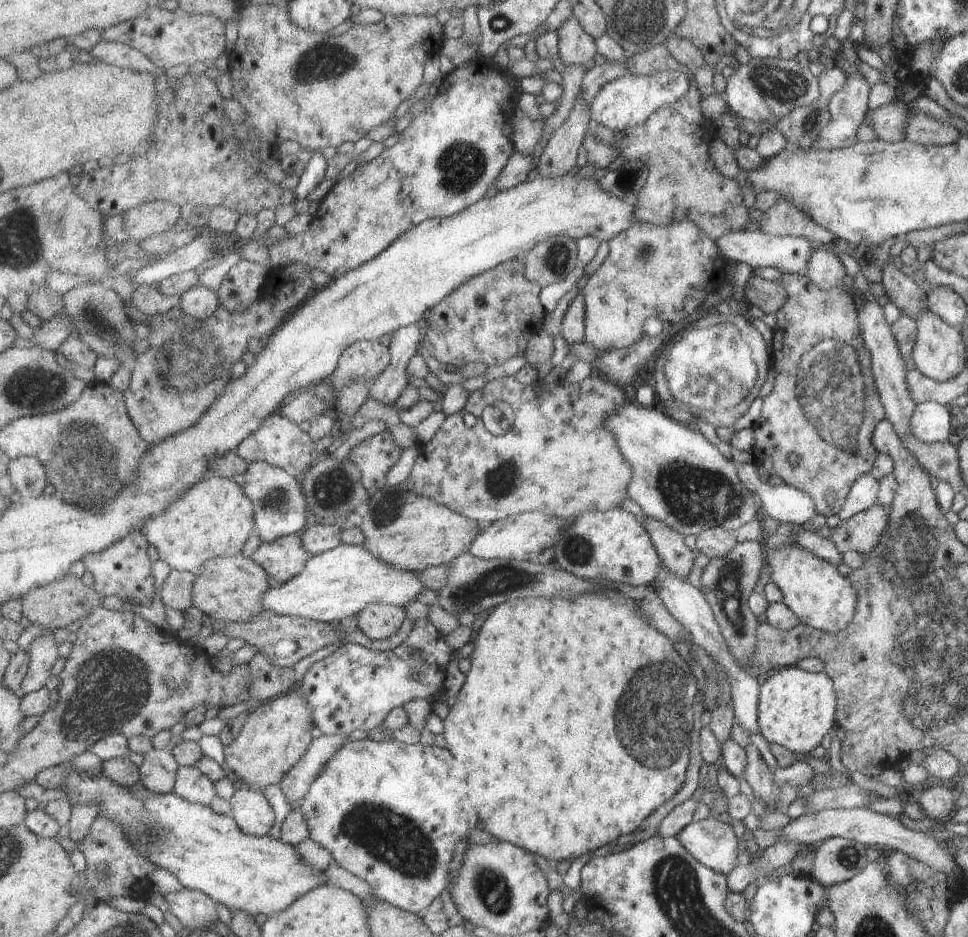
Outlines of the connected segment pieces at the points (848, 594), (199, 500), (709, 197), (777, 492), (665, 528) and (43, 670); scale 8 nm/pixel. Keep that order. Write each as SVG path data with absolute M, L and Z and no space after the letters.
M792 544L765 556L771 581L782 591L783 603L797 616L800 624L827 633L843 631L855 617L857 592L849 577L844 577L833 564Z
M214 475L191 488L168 514L149 520L144 531L151 544L159 551L161 560L167 562L173 569L190 571L199 577L204 574L209 560L216 557L235 557L242 553L244 544L257 528L256 514L254 501L245 488L240 488L235 479Z
M667 45L655 46L639 55L633 54L628 70L637 74L681 70L690 79L689 93L681 101L662 107L646 124L624 134L616 146L627 161L641 160L650 172L647 184L638 193L637 220L660 226L692 221L716 242L727 231L758 231L759 221L748 215L738 180L718 171L710 156L714 124L701 113L695 72L682 64Z
M738 463L738 476L742 486L759 497L762 512L775 521L800 526L818 514L806 493L784 483L772 486L768 480L763 481L754 463Z
M646 516L645 519L648 524L644 526L649 530L654 544L660 551L666 569L682 579L688 579L690 571L694 570L692 563L697 551L690 549L685 536L670 528L664 521Z
M51 633L32 642L32 646L30 646L30 652L32 652L31 670L23 684L27 694L44 688L44 683L52 676L52 668L61 656L58 645L54 634Z

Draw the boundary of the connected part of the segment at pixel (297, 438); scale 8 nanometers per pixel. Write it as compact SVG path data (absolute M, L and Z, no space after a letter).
M278 412L269 416L262 423L262 428L242 442L236 451L249 463L268 461L273 465L282 467L293 477L303 479L310 468L317 462L312 458L312 452L315 450L316 443L313 441L311 434L304 432L293 419Z

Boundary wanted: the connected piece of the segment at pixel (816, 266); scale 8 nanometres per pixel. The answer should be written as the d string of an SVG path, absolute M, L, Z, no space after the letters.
M820 247L812 253L807 273L805 274L823 291L844 285L846 269L832 247Z

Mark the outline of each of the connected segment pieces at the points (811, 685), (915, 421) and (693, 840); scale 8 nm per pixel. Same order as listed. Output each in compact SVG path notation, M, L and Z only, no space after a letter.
M798 665L784 667L759 686L757 704L759 733L764 736L769 743L784 746L786 750L790 750L794 755L797 752L805 754L820 745L822 738L830 733L832 727L836 725L836 705L835 688L826 673L809 673Z
M926 401L918 403L911 416L911 431L925 443L942 443L950 434L950 413L945 405Z
M709 816L692 821L679 837L698 862L716 873L728 875L738 864L738 839L734 829L723 821Z

